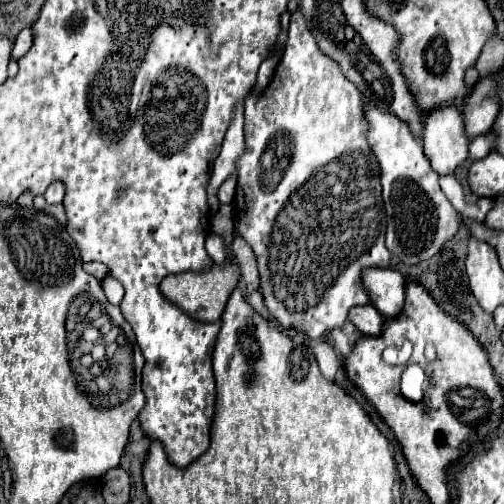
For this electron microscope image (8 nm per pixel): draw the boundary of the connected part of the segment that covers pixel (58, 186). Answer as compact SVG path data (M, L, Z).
M52 183L52 185L46 189L44 199L46 199L48 203L62 203L62 199L64 199L64 185L62 185L62 183Z

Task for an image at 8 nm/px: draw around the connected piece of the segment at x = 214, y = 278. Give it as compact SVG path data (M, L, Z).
M226 261L224 265L212 265L210 271L206 273L194 273L194 271L186 271L186 273L176 273L176 275L168 275L162 279L160 283L160 293L174 303L176 307L180 307L190 319L206 323L206 321L218 321L224 305L228 303L228 297L232 293L232 289L238 285L240 279L240 269L236 263Z

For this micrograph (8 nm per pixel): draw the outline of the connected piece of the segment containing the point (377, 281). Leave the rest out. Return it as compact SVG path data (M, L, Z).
M362 269L362 283L376 309L384 317L396 317L402 311L406 279L396 269Z

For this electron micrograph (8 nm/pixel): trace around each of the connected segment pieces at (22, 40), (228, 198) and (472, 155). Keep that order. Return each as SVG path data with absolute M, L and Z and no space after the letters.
M26 27L26 29L22 29L20 33L18 33L18 37L16 37L16 41L14 41L14 49L12 49L12 59L20 59L28 49L30 49L30 45L32 45L32 29L30 27Z
M230 175L230 177L222 183L222 187L218 189L218 199L220 199L220 203L232 203L234 189L236 189L236 175Z
M492 133L478 135L476 139L472 139L470 149L468 149L468 159L482 159L482 157L486 157L490 153L494 141L496 141L496 137Z

